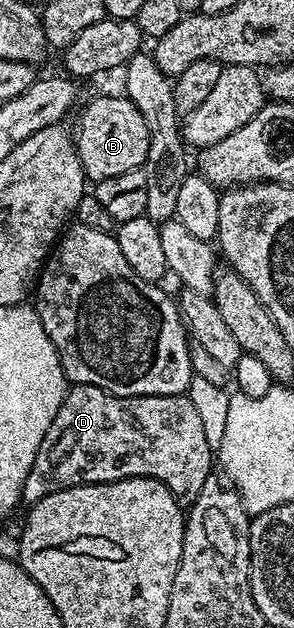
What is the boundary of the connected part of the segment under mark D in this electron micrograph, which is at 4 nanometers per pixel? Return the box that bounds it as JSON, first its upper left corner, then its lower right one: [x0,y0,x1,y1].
[22,384,212,507]

